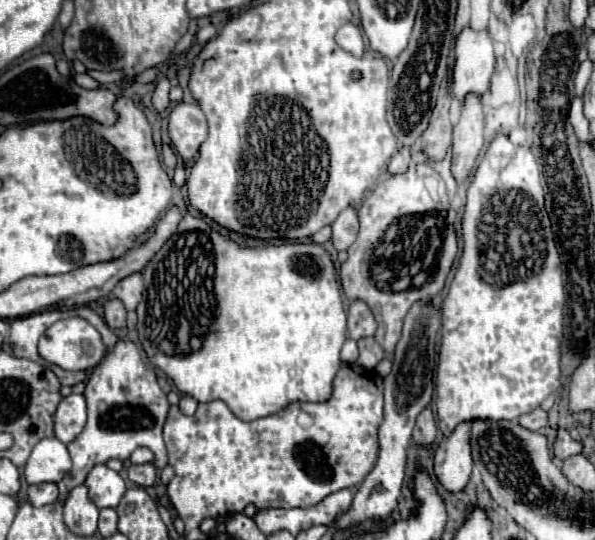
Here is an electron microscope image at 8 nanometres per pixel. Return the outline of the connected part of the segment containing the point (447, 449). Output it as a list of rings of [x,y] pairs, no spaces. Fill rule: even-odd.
[[[472,422],[458,424],[456,430],[444,438],[434,452],[434,474],[450,492],[464,490],[472,472],[470,424]]]

